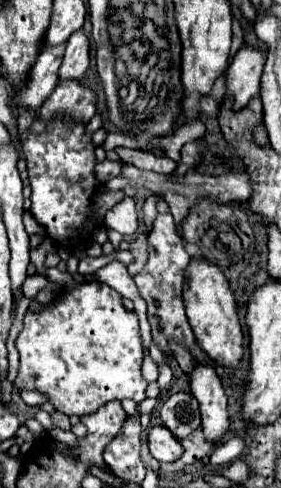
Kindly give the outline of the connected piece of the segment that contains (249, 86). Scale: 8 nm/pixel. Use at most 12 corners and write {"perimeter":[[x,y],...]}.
{"perimeter":[[243,47],[227,69],[225,97],[243,109],[259,97],[265,53]]}

